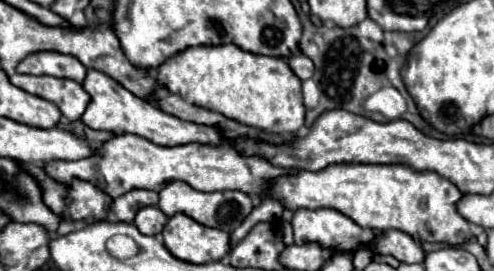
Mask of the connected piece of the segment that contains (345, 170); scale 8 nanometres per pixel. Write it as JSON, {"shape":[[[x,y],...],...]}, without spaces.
{"shape":[[[333,164],[319,172],[299,172],[295,176],[281,176],[273,184],[271,198],[279,200],[283,206],[291,210],[299,208],[335,208],[337,212],[345,214],[353,222],[357,222],[361,228],[371,230],[401,230],[409,234],[411,238],[417,238],[417,242],[439,242],[449,246],[461,246],[473,238],[473,232],[469,228],[469,222],[457,214],[457,202],[465,196],[453,182],[441,178],[433,172],[419,172],[405,164],[387,164],[387,166],[373,166],[373,164]]]}

